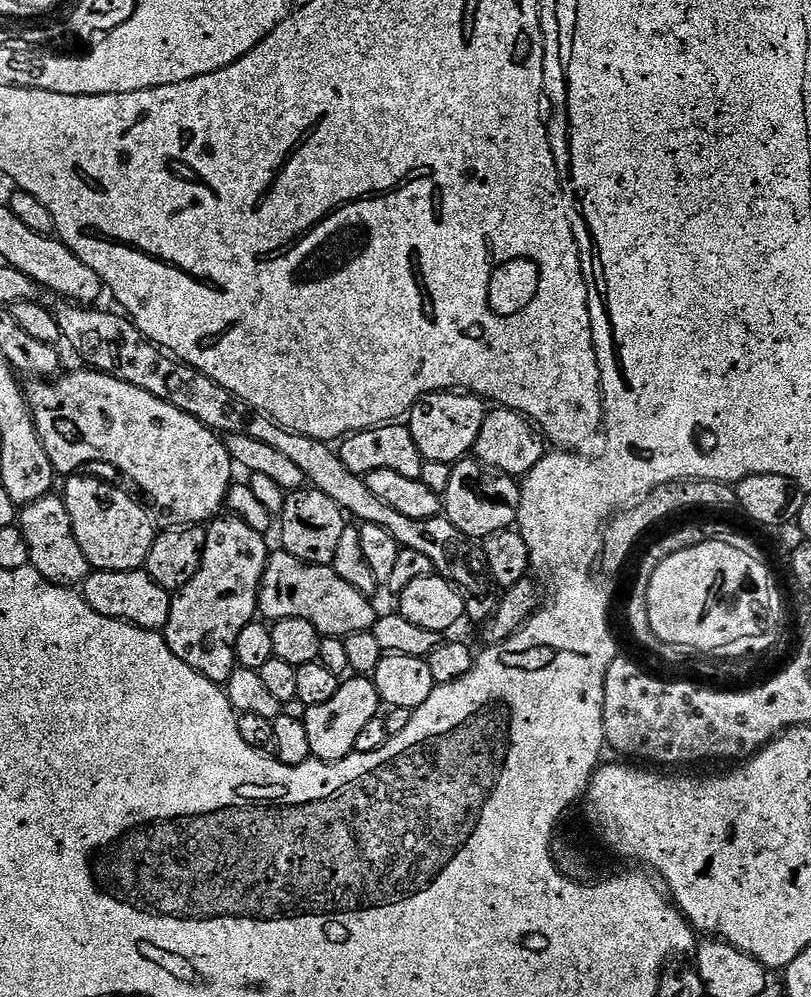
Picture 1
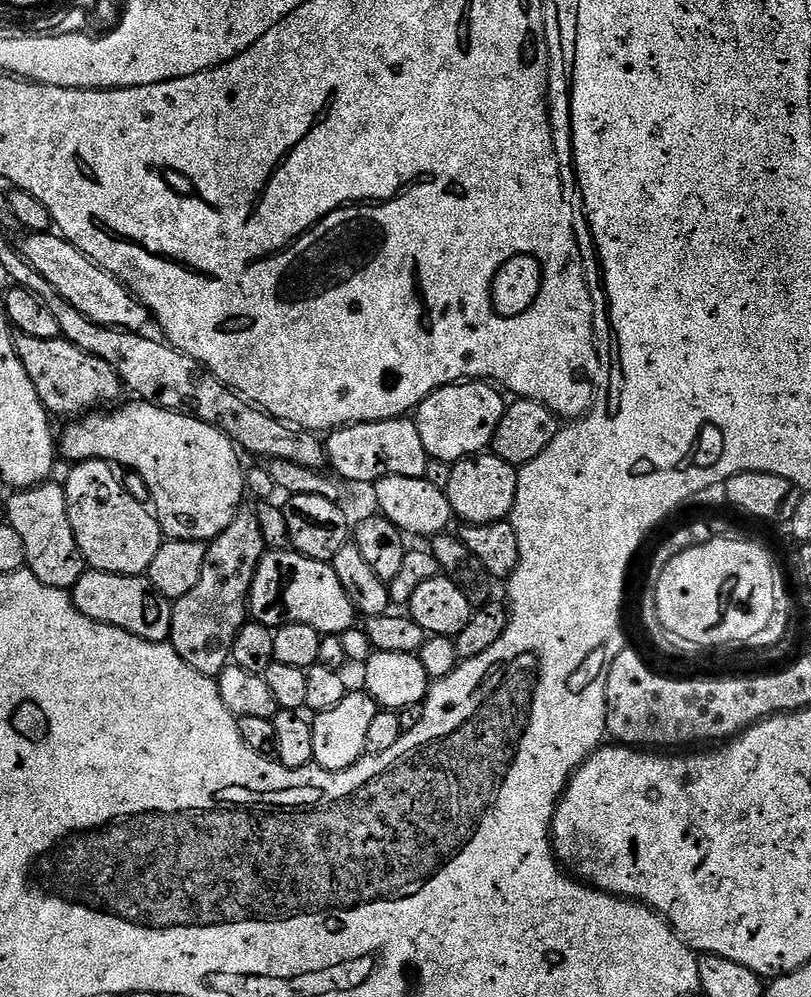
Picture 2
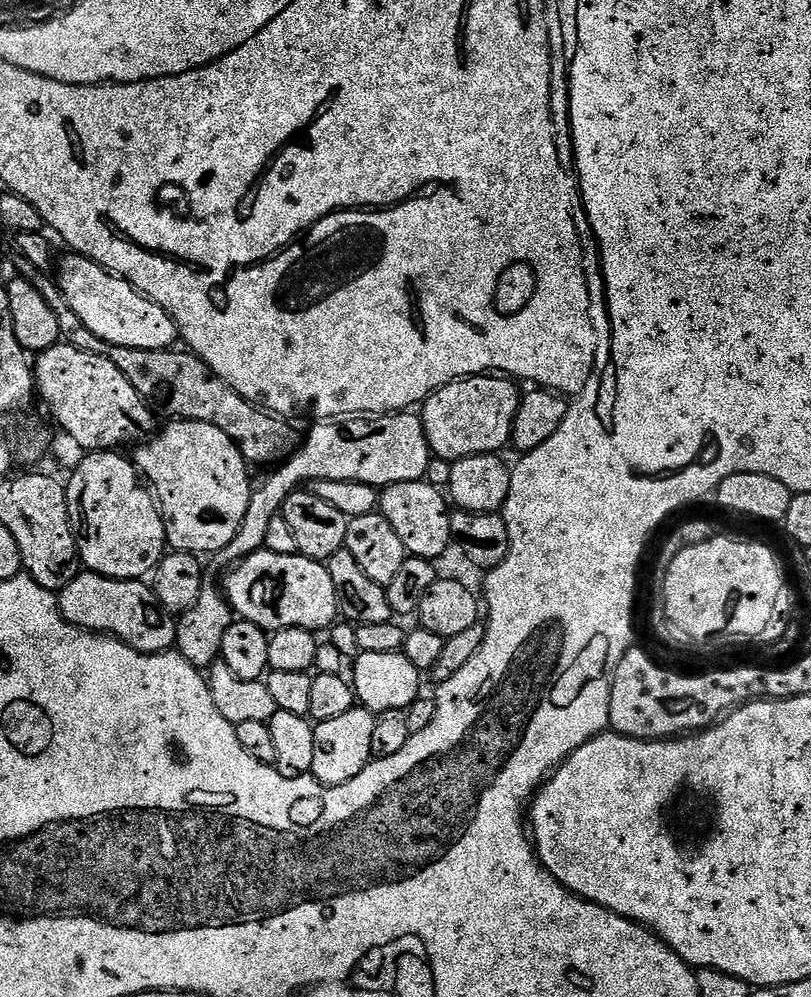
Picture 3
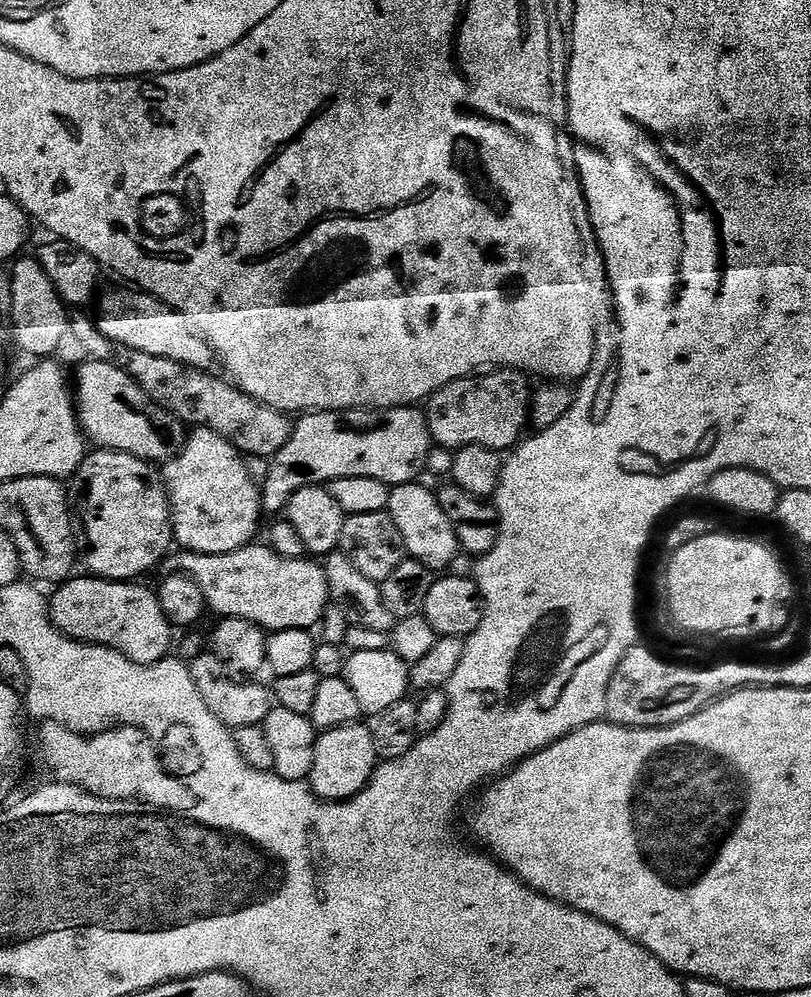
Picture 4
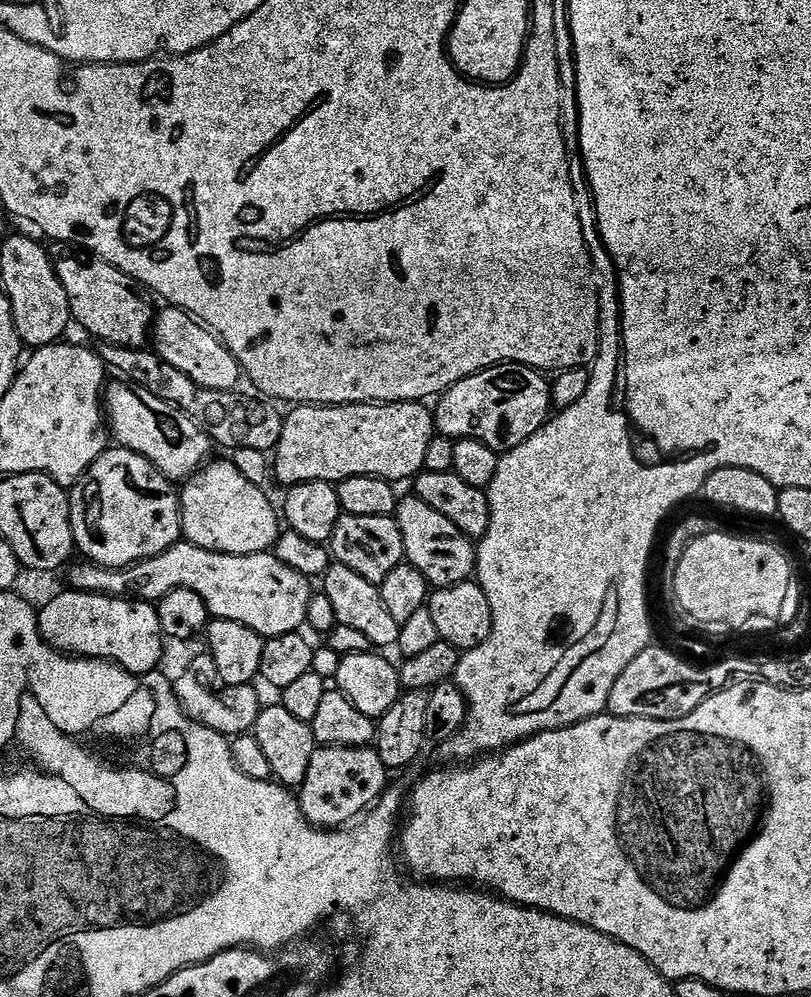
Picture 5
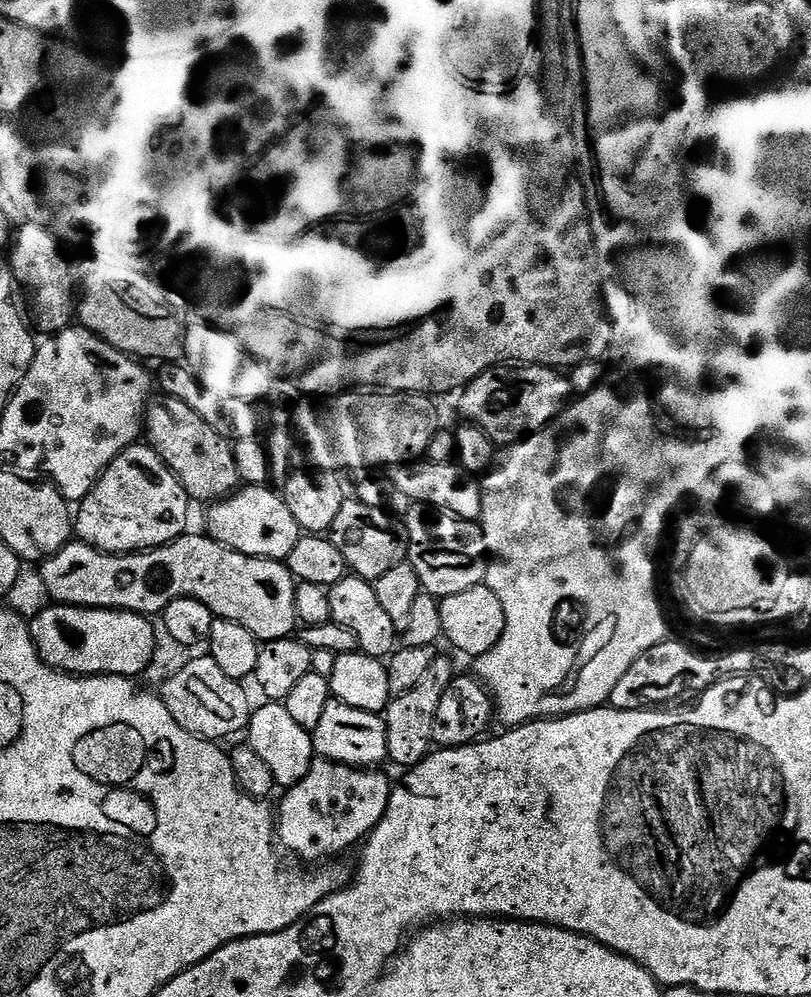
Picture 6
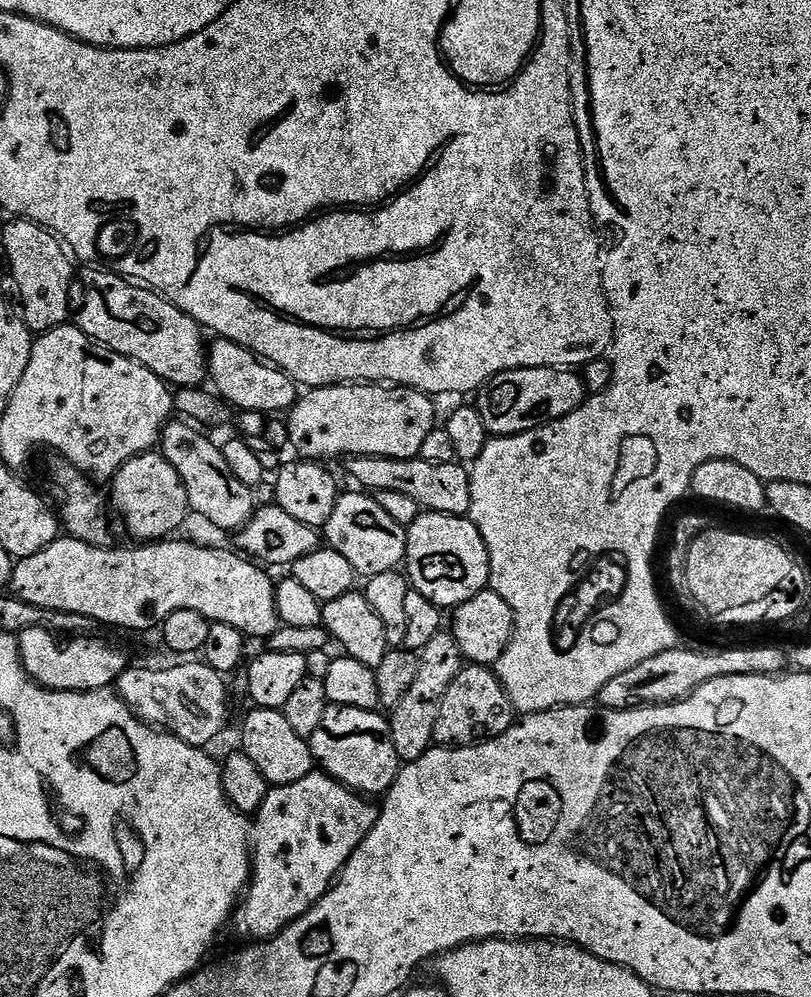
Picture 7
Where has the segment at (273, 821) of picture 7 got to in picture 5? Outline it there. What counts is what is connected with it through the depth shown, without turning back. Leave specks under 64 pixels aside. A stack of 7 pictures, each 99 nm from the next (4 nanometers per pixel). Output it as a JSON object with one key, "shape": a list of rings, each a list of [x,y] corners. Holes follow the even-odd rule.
{"shape":[[[317,747],[310,758],[310,770],[306,770],[304,783],[298,789],[302,814],[316,828],[343,829],[357,818],[363,817],[384,795],[389,787],[388,776],[390,770],[382,762],[382,758],[378,758],[375,747]]]}

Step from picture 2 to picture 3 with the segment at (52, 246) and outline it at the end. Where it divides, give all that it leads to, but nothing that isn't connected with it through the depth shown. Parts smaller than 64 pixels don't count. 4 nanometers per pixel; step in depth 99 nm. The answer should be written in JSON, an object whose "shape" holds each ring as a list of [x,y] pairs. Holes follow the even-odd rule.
{"shape":[[[80,253],[66,254],[56,266],[60,293],[84,328],[107,344],[126,346],[127,349],[171,349],[175,345],[173,343],[177,343],[179,329],[157,303],[92,259]]]}

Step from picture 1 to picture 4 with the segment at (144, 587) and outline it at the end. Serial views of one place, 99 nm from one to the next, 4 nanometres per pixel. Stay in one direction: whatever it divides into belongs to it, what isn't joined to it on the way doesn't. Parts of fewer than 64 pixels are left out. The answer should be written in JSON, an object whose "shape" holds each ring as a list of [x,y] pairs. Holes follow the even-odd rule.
{"shape":[[[91,574],[77,575],[69,578],[55,589],[50,596],[48,615],[52,617],[52,625],[71,640],[81,640],[83,644],[101,644],[103,648],[112,648],[118,654],[130,658],[135,664],[157,664],[165,659],[172,648],[172,623],[162,614],[159,595],[148,588],[143,588],[140,582],[125,582],[123,580],[102,580]]]}

